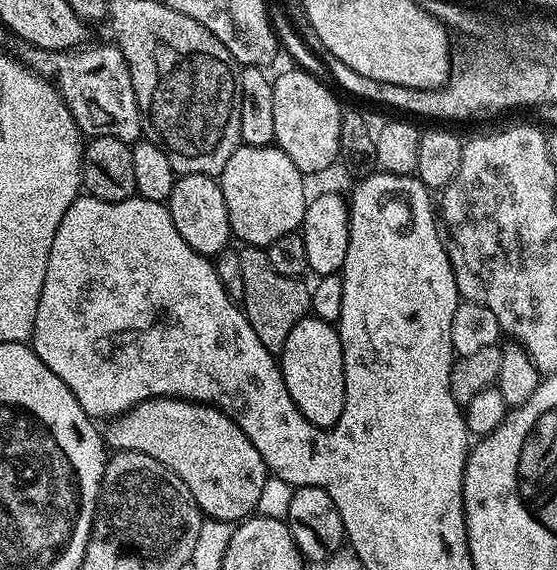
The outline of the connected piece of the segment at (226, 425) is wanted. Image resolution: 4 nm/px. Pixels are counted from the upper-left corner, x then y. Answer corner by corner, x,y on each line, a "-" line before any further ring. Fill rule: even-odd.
153,397
126,413
119,413
104,429
104,441
111,450
140,451
144,455
152,455
168,471
180,475
184,483
188,483
188,491
196,499
199,509
207,518
214,521
241,522
257,510
260,491
264,491
264,483
268,470
264,459
260,459
260,451
252,447
248,435
240,431
240,427
232,418
214,405
201,405
198,401
182,401
178,397

